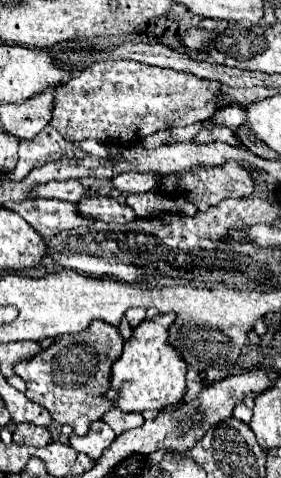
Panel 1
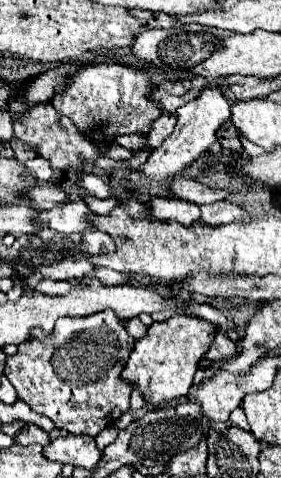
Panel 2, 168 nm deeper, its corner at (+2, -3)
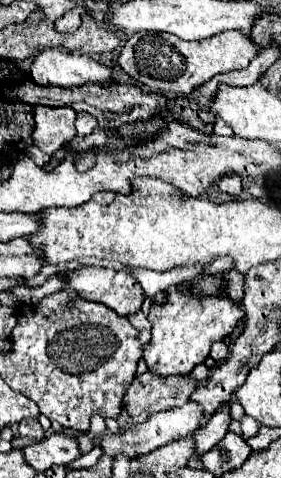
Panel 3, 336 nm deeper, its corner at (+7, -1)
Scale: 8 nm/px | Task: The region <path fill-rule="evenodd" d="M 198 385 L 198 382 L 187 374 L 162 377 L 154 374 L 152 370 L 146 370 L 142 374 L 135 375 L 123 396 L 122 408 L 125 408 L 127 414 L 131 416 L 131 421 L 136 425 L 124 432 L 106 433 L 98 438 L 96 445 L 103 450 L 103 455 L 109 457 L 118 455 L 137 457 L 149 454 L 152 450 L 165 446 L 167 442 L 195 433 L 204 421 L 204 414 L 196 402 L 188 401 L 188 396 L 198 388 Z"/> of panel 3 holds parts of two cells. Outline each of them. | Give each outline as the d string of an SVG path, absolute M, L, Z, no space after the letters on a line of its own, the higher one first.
M146 370L135 375L133 382L123 396L123 406L131 421L142 424L156 412L166 412L175 407L184 406L188 396L198 388L198 382L191 375L169 375L168 377L154 374Z
M187 401L184 406L175 407L166 412L156 412L156 414L152 414L142 424L133 425L124 432L106 433L104 436L98 438L98 441L95 443L103 450L103 455L109 457L118 455L125 457L144 456L152 452L152 450L156 450L156 448L165 446L167 442L182 438L182 436L189 433L195 433L199 429L202 421L204 421L202 408L196 402Z

